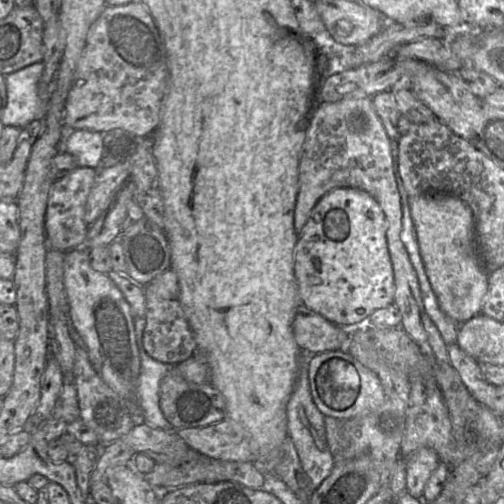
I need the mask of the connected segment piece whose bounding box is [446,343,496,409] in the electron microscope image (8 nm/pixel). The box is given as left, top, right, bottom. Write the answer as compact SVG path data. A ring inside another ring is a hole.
M457 343L448 345L446 348L450 364L457 371L470 394L481 405L490 409L490 403L493 402L494 394L496 394L496 386L485 380L479 364Z

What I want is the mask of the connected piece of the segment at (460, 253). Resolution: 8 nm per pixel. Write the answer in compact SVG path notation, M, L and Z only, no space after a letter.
M448 194L408 197L411 215L430 284L442 311L458 324L481 314L489 273L476 250L474 218L468 205Z

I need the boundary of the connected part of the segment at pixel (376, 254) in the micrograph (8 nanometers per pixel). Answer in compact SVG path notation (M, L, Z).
M339 188L327 193L314 207L307 224L299 235L294 252L294 271L298 282L301 304L335 325L351 326L368 322L375 311L394 305L396 286L387 243L387 221L379 203L367 192L356 188Z

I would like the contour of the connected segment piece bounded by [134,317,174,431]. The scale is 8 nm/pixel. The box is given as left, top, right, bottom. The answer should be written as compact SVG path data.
M134 318L136 343L141 358L141 371L134 386L134 396L144 415L144 424L152 428L170 431L172 425L160 408L160 384L174 365L153 359L144 349L145 318Z

